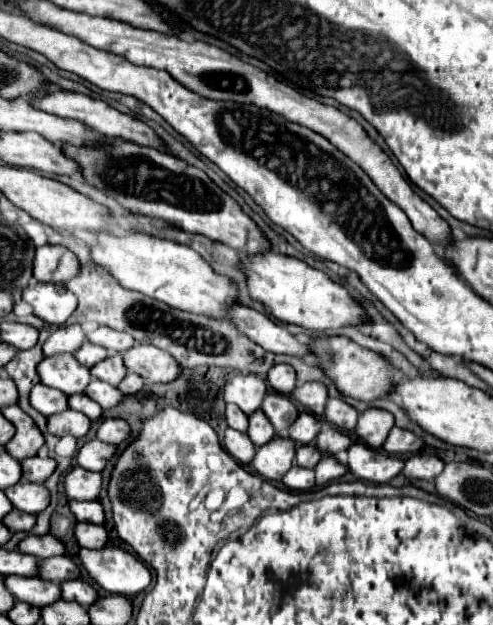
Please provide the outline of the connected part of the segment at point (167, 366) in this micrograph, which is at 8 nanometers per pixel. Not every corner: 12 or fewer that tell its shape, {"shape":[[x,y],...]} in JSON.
{"shape":[[147,343],[125,351],[129,371],[151,383],[179,377],[177,361]]}

